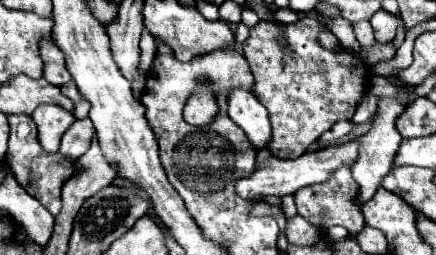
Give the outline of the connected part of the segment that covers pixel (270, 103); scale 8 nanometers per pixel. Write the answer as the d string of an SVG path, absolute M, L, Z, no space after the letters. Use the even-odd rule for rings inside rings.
M306 16L299 19L296 24L275 24L266 20L260 20L254 28L250 28L250 36L244 42L244 56L250 64L250 72L254 74L254 96L266 106L270 114L272 124L272 140L268 142L268 150L276 158L298 158L306 152L306 148L316 142L324 132L332 128L338 120L352 120L356 106L360 98L366 94L370 86L370 68L366 62L356 56L350 50L338 48L338 50L326 50L318 42L318 34L330 30L326 24L322 24L318 18ZM284 32L284 40L278 38L278 34ZM284 44L290 48L290 52L284 50Z

